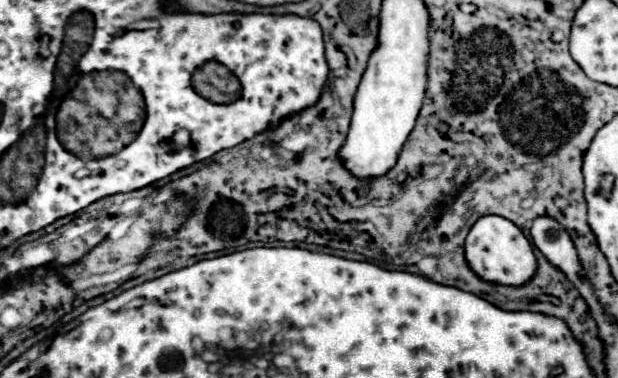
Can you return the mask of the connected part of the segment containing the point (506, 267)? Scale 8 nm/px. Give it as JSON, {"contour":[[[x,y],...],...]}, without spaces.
{"contour":[[[498,215],[480,217],[470,229],[464,245],[466,263],[474,275],[478,275],[486,283],[498,283],[508,287],[526,285],[536,273],[536,257],[532,243],[524,237],[524,233],[508,219]]]}

